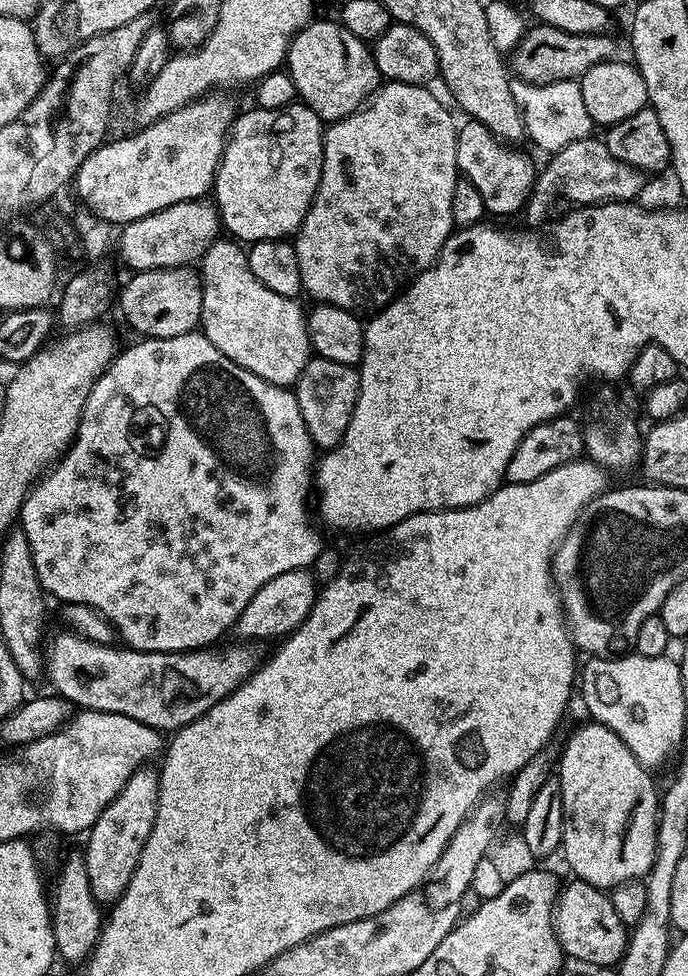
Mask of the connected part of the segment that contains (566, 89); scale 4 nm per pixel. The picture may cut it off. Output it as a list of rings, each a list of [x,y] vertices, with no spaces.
[[[563,80],[553,84],[516,82],[512,85],[512,93],[514,102],[518,102],[520,107],[520,117],[524,119],[524,131],[529,141],[532,139],[534,143],[551,149],[553,146],[587,140],[593,135],[594,125],[582,102],[579,80]]]

